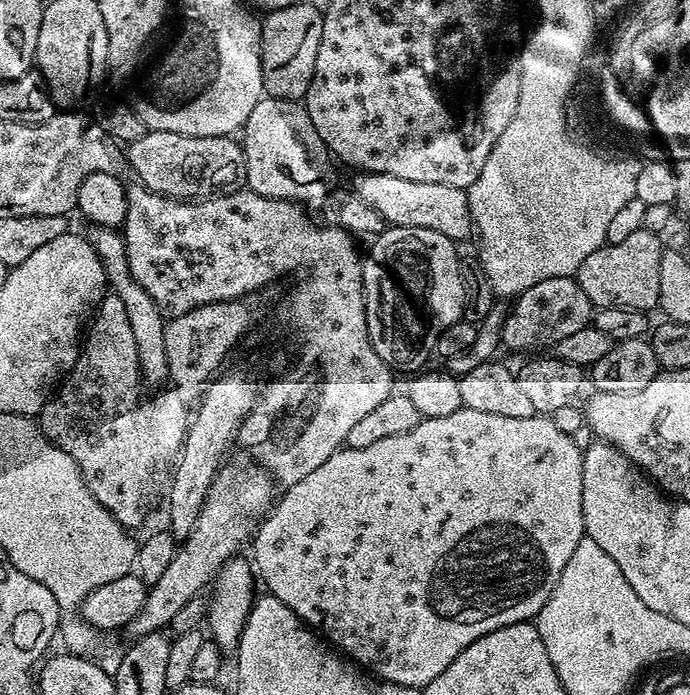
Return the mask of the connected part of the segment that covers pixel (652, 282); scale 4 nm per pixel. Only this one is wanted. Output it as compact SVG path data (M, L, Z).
M642 227L637 232L627 235L617 245L605 243L603 248L594 250L582 266L578 266L575 279L582 288L583 293L589 298L593 309L600 308L629 308L630 311L647 313L650 308L655 309L660 303L660 271L662 270L662 254L666 251L666 244L660 241L661 237L655 232L650 232Z

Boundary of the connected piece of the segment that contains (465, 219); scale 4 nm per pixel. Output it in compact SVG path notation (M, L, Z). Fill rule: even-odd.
M360 174L355 177L355 195L360 196L370 206L374 206L380 214L387 218L389 225L397 228L425 228L438 230L438 234L446 234L453 242L473 239L474 225L468 194L463 188L442 186L438 182L410 182L406 178L393 176L373 176Z

